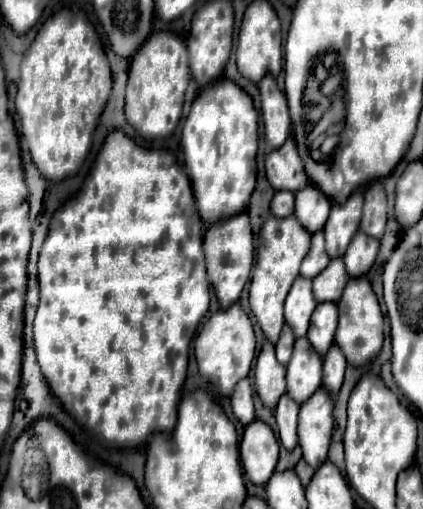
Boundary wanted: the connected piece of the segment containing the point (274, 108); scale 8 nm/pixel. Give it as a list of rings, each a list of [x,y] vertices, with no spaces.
[[[268,72],[260,84],[260,98],[262,98],[262,120],[266,126],[266,142],[272,148],[280,148],[288,134],[292,134],[292,122],[288,114],[288,104],[284,92],[278,88],[276,78]]]

